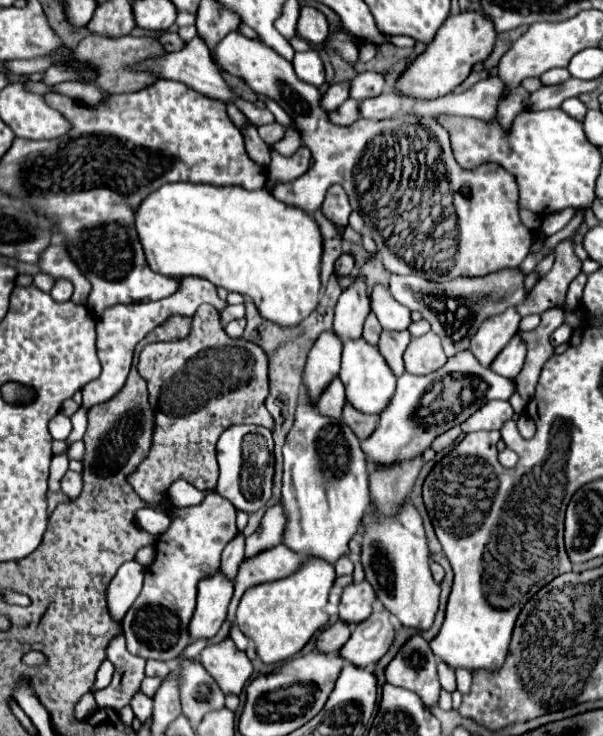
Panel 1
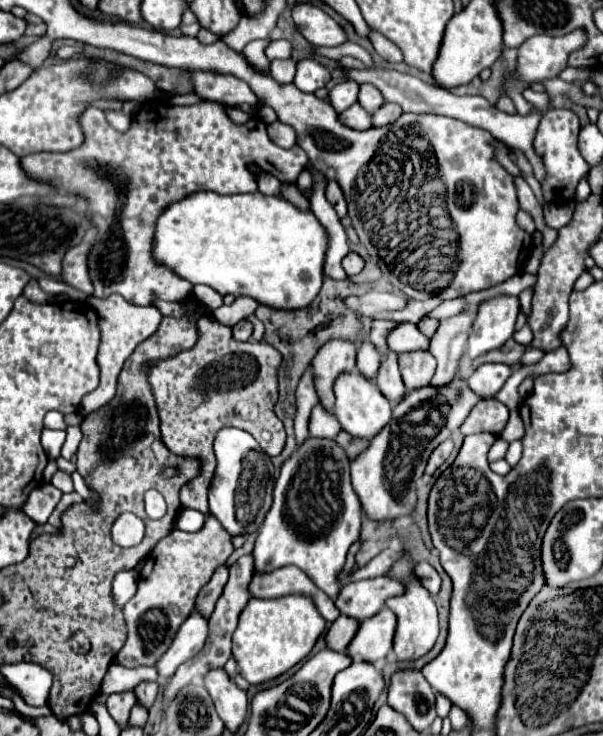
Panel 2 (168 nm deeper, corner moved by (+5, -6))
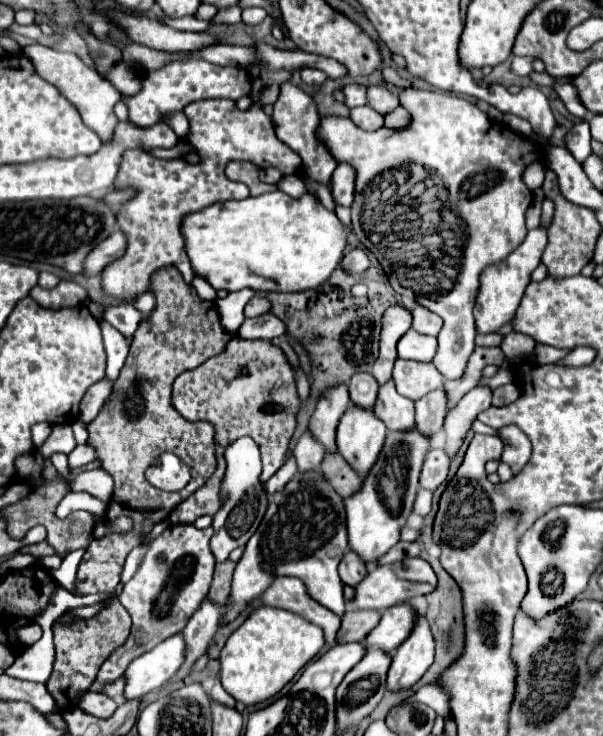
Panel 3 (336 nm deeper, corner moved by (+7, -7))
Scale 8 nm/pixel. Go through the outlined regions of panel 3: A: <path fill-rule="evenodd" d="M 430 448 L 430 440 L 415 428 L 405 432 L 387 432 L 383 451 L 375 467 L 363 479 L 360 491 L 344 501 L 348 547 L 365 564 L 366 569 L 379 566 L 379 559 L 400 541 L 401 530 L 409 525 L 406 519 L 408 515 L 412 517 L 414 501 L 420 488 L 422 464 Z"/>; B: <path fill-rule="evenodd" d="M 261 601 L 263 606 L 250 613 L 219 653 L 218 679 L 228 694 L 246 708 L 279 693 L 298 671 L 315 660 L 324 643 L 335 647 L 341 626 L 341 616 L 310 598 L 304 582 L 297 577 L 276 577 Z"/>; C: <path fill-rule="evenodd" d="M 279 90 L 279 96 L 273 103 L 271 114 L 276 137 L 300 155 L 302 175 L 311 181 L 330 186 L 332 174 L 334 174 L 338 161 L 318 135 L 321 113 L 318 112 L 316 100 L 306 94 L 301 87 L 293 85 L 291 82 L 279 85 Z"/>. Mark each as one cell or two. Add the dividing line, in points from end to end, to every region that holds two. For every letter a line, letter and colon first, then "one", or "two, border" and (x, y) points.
A: one
B: two, border (263, 605), (268, 604), (284, 608), (312, 622), (320, 628), (325, 642)
C: one

